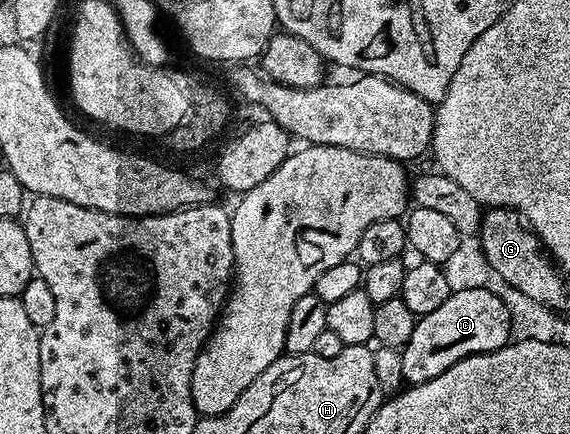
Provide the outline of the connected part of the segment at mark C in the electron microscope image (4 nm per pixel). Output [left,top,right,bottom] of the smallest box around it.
[400,288,511,385]

